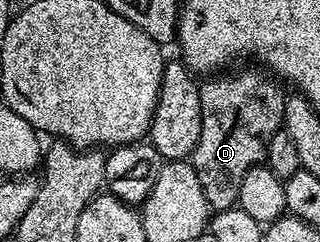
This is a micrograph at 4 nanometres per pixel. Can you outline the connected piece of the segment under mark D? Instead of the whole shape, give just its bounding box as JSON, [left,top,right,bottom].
[192,70,287,212]

